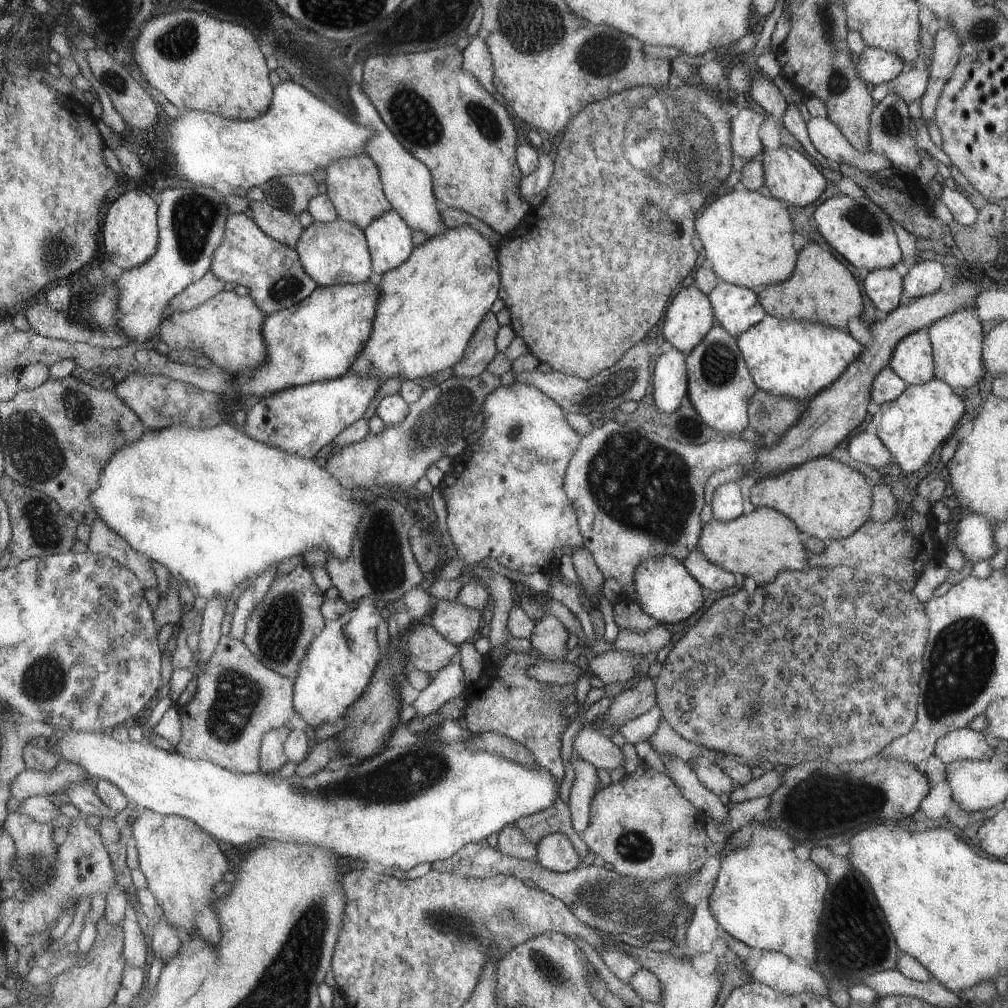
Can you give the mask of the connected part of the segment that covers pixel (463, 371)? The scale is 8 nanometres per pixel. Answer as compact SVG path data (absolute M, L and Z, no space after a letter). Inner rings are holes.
M492 311L483 314L463 349L463 356L451 367L453 375L471 378L485 370L497 353L494 340L499 327Z

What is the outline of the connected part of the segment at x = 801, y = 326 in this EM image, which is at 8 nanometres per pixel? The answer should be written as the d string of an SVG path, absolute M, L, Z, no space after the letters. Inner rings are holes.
M767 314L753 327L737 336L737 343L757 390L778 397L795 399L798 402L807 402L819 391L823 391L831 383L839 380L848 365L864 350L863 346L859 345L859 342L855 341L846 330L809 321L782 321Z

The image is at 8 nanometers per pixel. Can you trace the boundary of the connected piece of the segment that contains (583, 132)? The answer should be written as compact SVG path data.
M722 78L714 91L699 84L682 85L672 89L663 87L633 87L611 95L607 99L586 104L574 117L561 134L561 141L554 158L554 167L544 196L531 207L521 223L505 238L501 238L496 250L498 272L500 273L497 296L510 314L510 326L517 340L537 362L544 362L553 371L573 375L589 380L603 369L615 364L623 353L635 343L646 338L649 330L659 322L663 308L677 286L695 266L695 250L691 248L693 220L695 212L703 202L719 188L719 182L729 174L730 122L734 112L733 99L737 95L727 86L727 79Z

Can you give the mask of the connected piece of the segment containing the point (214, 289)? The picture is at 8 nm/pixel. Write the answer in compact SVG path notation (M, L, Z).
M210 270L198 278L194 283L185 287L178 295L170 300L166 314L179 311L186 311L195 308L198 304L204 303L211 296L221 291L224 282L219 280Z

